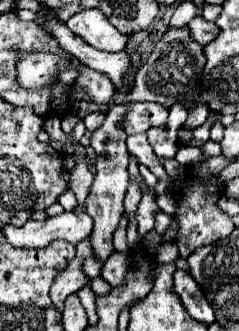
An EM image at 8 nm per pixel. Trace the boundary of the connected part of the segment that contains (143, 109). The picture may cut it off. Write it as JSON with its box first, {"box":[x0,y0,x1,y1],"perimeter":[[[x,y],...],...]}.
{"box":[122,102,168,134],"perimeter":[[[130,102],[128,104],[128,116],[124,116],[122,128],[126,134],[138,134],[146,132],[148,128],[164,124],[168,118],[168,108],[156,102]]]}

